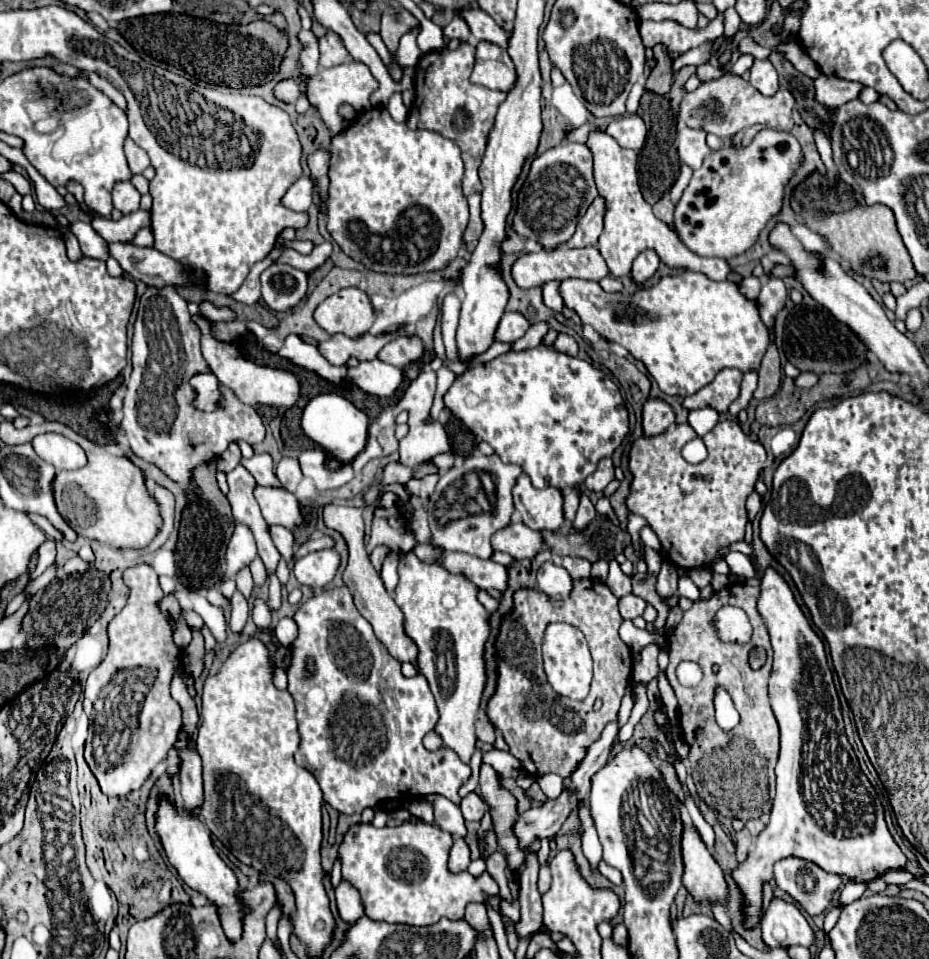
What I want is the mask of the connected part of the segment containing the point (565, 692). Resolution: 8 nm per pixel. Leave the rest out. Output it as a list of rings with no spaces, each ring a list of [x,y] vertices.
[[[560,622],[552,624],[546,628],[542,652],[544,652],[544,670],[548,674],[548,682],[552,682],[552,688],[560,696],[568,696],[576,700],[586,698],[592,680],[592,656],[584,634],[580,634],[580,630],[568,624],[560,624]]]

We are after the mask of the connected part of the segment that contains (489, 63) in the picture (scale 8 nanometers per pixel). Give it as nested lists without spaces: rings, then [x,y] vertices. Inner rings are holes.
[[[478,42],[476,64],[472,72],[474,84],[510,92],[516,84],[516,78],[516,66],[506,50],[500,50],[500,46],[492,46],[490,42]]]

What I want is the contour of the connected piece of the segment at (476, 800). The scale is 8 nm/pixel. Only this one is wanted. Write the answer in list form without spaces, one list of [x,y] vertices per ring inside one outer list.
[[[470,792],[462,802],[460,802],[460,810],[464,820],[482,820],[482,816],[486,814],[486,806],[482,802],[482,798],[476,792]]]

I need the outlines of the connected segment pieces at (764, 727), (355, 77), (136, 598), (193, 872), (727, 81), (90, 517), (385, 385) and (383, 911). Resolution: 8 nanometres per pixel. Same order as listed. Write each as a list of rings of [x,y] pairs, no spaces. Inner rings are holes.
[[[732,584],[716,592],[708,602],[696,602],[688,612],[684,612],[682,622],[672,632],[668,632],[670,664],[666,676],[680,704],[680,726],[686,744],[690,744],[688,766],[698,796],[716,812],[728,818],[740,818],[744,822],[750,818],[760,818],[762,814],[768,814],[772,808],[774,766],[778,760],[780,744],[778,722],[768,700],[768,676],[772,668],[770,636],[762,616],[756,610],[758,596],[758,588],[752,588],[748,584]],[[722,606],[738,606],[748,614],[748,620],[754,628],[748,644],[722,642],[718,638],[714,616]],[[754,646],[768,648],[768,662],[760,670],[752,670],[748,664],[748,652]],[[682,660],[694,660],[702,668],[704,676],[698,686],[686,688],[678,682],[676,666]],[[714,664],[720,666],[718,674],[712,672]],[[718,686],[722,686],[732,696],[736,710],[740,712],[740,724],[732,730],[732,734],[724,734],[714,718],[714,692]]]
[[[350,60],[350,64],[338,64],[332,68],[322,70],[320,74],[316,74],[314,78],[308,78],[306,82],[300,82],[298,76],[290,78],[290,80],[282,80],[276,86],[276,96],[284,102],[296,102],[296,98],[306,92],[308,100],[312,102],[312,106],[318,108],[322,120],[326,122],[326,126],[332,130],[332,134],[338,134],[342,128],[342,118],[338,116],[338,106],[340,104],[350,104],[354,106],[356,112],[366,112],[370,110],[370,94],[378,88],[378,80],[372,76],[372,72],[368,70],[366,64]]]
[[[142,564],[128,568],[124,572],[124,582],[130,586],[128,604],[108,626],[110,650],[100,666],[89,674],[83,699],[83,708],[94,722],[94,736],[92,742],[86,742],[88,748],[84,756],[98,778],[102,792],[108,796],[126,796],[132,790],[138,790],[152,770],[166,758],[180,728],[180,706],[170,696],[170,682],[182,666],[182,648],[174,644],[170,618],[160,612],[164,592],[158,584],[158,574]],[[112,674],[116,674],[112,682],[114,692],[108,692],[106,682]],[[134,676],[142,676],[142,684],[138,684],[140,680],[134,680]],[[118,678],[130,680],[120,684]],[[132,686],[134,692],[130,692]]]
[[[166,800],[160,802],[158,810],[158,822],[156,822],[156,832],[162,840],[162,846],[172,862],[172,866],[178,870],[180,878],[196,892],[204,894],[208,902],[216,908],[218,920],[222,924],[222,930],[228,938],[228,942],[238,942],[242,938],[242,926],[244,926],[244,904],[238,896],[238,878],[232,872],[232,868],[222,862],[218,852],[212,846],[210,834],[206,832],[204,824],[198,818],[188,818],[188,812],[178,812],[174,806],[170,806]]]
[[[730,8],[726,10],[726,22],[724,22],[724,36],[728,40],[728,46],[725,51],[720,54],[720,68],[724,70],[724,74],[716,80],[708,80],[702,82],[694,92],[686,94],[680,102],[680,114],[678,118],[684,120],[690,128],[704,128],[714,132],[720,138],[732,138],[736,136],[740,130],[750,128],[754,124],[766,124],[770,128],[780,128],[780,130],[792,130],[792,94],[788,94],[788,90],[778,90],[774,96],[762,96],[750,82],[746,82],[744,78],[732,74],[732,52],[736,46],[732,46],[732,38],[738,34],[740,30],[740,14]],[[716,114],[720,114],[722,118],[716,118]]]
[[[46,422],[40,426],[26,426],[16,432],[58,432],[78,442],[86,454],[88,464],[74,472],[58,472],[54,490],[56,506],[62,518],[82,536],[110,544],[114,548],[146,548],[162,526],[162,516],[156,498],[150,494],[144,474],[126,456],[110,454],[104,446],[90,442],[60,422]]]
[[[374,358],[360,362],[356,368],[348,368],[348,378],[368,394],[394,396],[404,380],[404,370]]]
[[[404,822],[400,826],[384,826],[374,828],[370,824],[350,826],[340,844],[340,860],[342,860],[342,878],[348,880],[362,896],[366,916],[378,922],[398,922],[410,926],[430,926],[436,924],[440,918],[448,920],[462,920],[464,908],[468,902],[482,902],[488,896],[496,894],[496,882],[492,882],[490,874],[474,878],[468,872],[450,872],[448,870],[448,852],[452,848],[452,836],[440,830],[436,824],[426,822]]]

